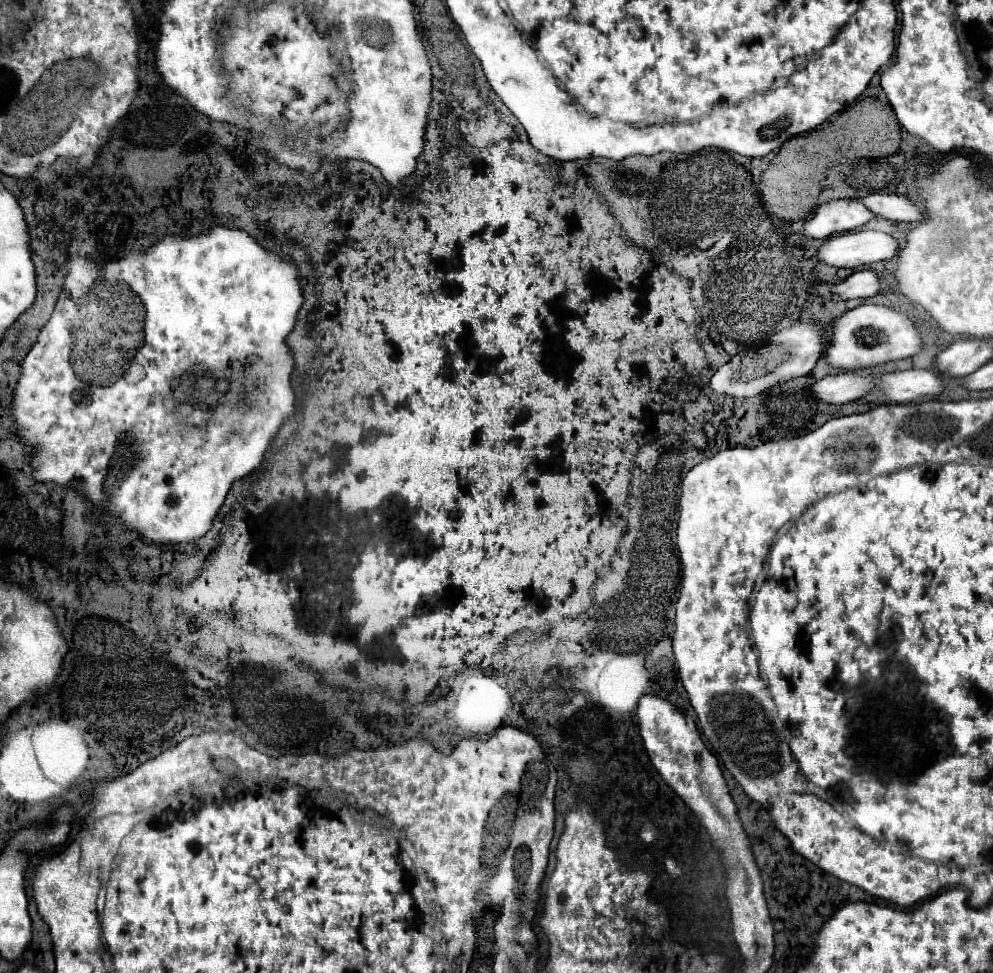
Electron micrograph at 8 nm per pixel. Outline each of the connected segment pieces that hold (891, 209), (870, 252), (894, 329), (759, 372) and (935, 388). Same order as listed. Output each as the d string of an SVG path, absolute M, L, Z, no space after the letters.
M873 193L873 195L861 197L857 201L861 201L871 213L885 217L885 219L891 219L891 221L921 221L923 219L917 205L901 195Z
M855 231L827 239L817 249L817 261L831 267L859 269L869 263L891 259L899 243L881 231Z
M861 305L833 319L833 333L829 347L825 349L825 361L827 365L839 371L857 371L877 367L887 361L913 357L915 353L919 353L919 349L921 349L919 331L903 313L897 313L881 305Z
M797 321L789 329L777 333L771 337L769 345L763 349L743 349L737 355L729 359L729 363L721 365L715 375L709 379L709 389L715 395L729 395L733 399L745 399L745 397L757 397L769 391L775 385L781 385L789 379L809 375L811 369L815 367L817 359L823 355L825 349L825 339L823 339L823 329L817 323L805 323Z
M907 369L881 373L877 385L855 403L859 405L883 405L883 403L911 403L925 395L937 395L943 391L943 381L933 371Z

